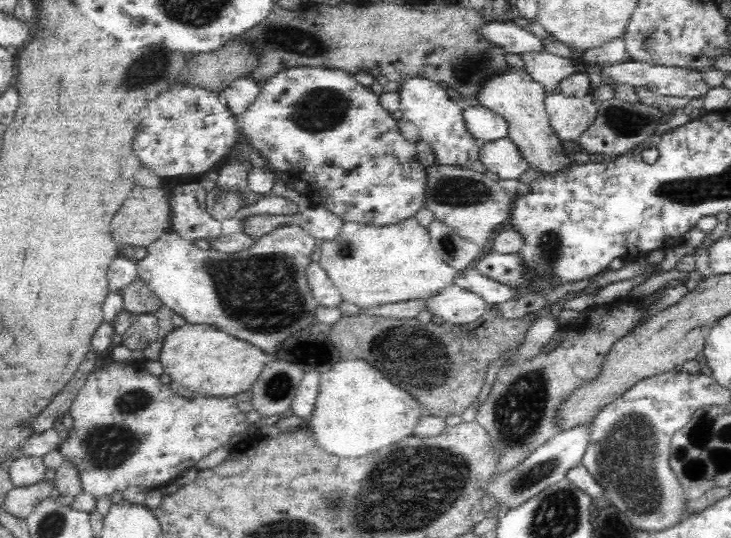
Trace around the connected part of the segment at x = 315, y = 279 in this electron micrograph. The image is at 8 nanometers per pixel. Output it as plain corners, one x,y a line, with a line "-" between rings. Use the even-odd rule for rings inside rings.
310,262
304,268
304,278
310,290
312,300
318,304
318,308
338,308
344,300
338,288
330,282
328,274
322,270
318,262

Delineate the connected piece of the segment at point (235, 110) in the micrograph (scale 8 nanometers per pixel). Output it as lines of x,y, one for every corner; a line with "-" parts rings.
240,76
230,84
230,88
226,88
222,92
222,98
228,104
228,110
234,116
240,116
254,104
254,100
260,96
260,92
262,92
262,88
252,76

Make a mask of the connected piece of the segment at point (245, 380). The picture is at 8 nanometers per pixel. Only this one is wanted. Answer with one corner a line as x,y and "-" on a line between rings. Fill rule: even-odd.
186,324
182,328
174,328
164,338
160,362
164,374
172,380
172,386
188,390
194,396
218,398
236,396
244,390
250,390
270,362
270,356
262,348
256,348
228,332
216,330
214,326

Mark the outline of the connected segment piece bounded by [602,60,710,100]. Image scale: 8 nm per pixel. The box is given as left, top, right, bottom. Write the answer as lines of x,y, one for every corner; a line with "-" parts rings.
628,60
616,68
602,68
602,76
618,80
620,84
630,84
634,88
644,86
658,96
662,94
672,98
698,100
710,94
710,86
704,82
702,72
694,72
690,68
650,66

